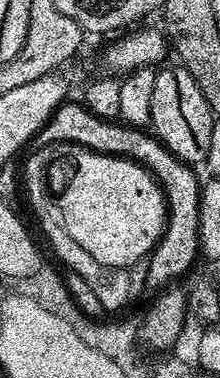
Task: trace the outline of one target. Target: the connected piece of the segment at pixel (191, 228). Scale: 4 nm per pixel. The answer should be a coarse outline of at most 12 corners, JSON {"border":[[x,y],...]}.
{"border":[[62,102],[33,137],[144,166],[165,196],[147,284],[181,280],[201,249],[202,183],[152,133]]}

